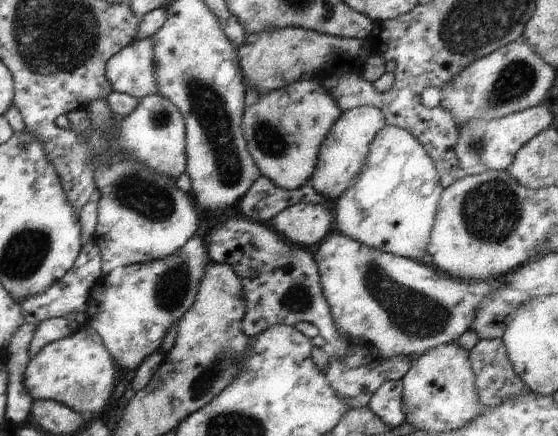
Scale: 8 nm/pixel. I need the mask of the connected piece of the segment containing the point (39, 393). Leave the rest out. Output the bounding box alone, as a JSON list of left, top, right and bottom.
[23,324,118,419]

